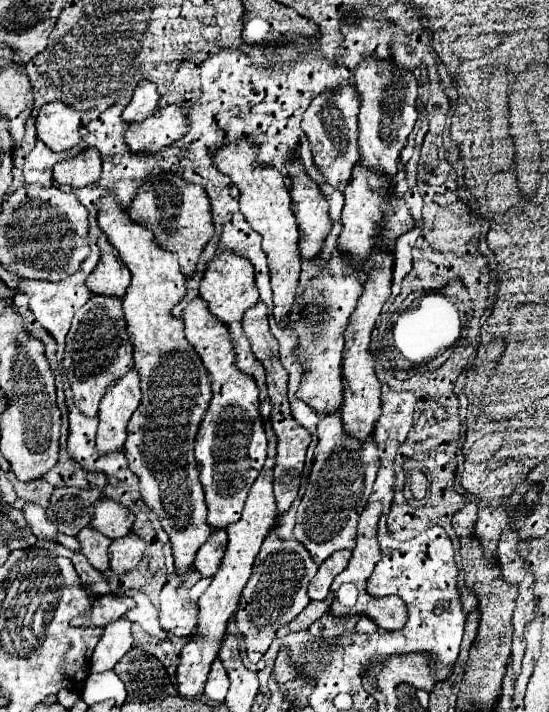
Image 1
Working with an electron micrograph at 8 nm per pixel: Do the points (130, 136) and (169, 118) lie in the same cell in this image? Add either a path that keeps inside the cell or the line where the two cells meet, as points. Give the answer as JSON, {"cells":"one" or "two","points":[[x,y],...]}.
{"cells":"one","points":[[150,128]]}

